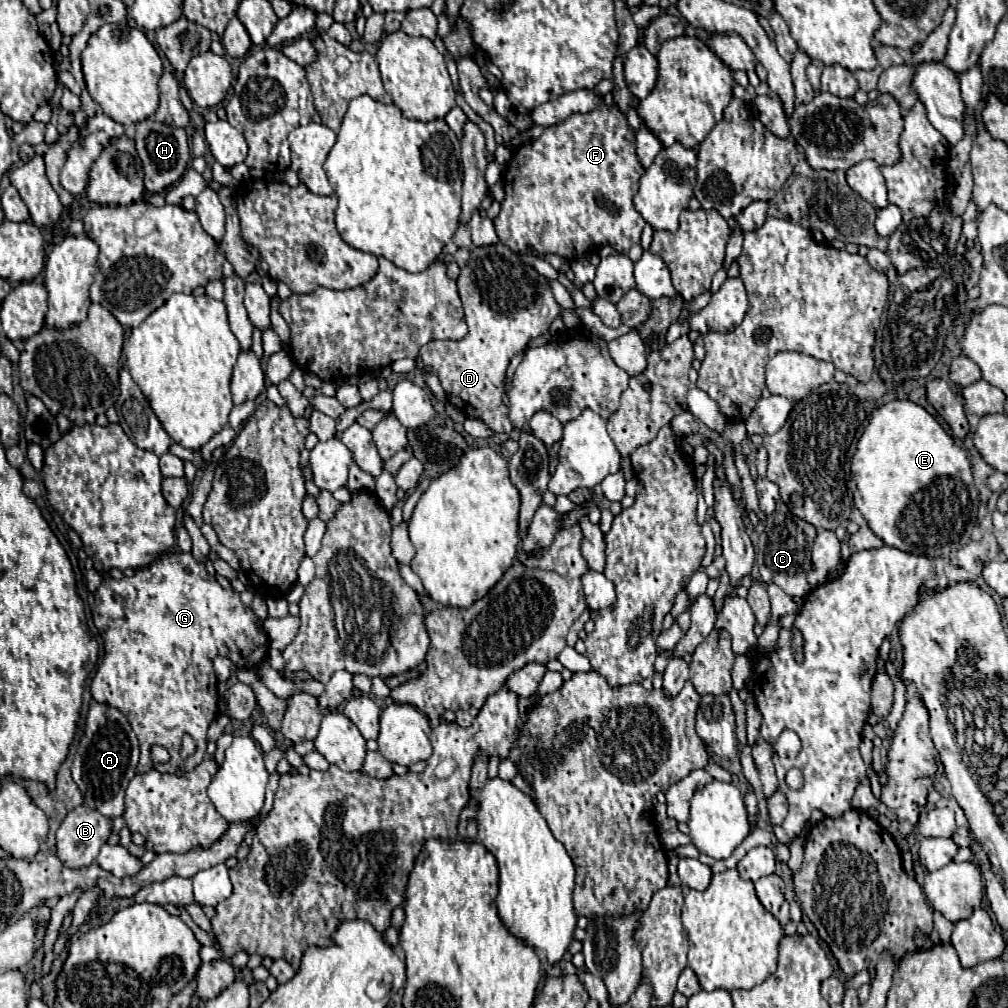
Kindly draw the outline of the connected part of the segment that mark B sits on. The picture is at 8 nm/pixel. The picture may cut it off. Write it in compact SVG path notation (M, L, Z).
M87 805L69 811L57 831L57 853L61 861L71 869L91 865L99 849L107 843L111 827L111 817L101 815L97 809L87 809Z

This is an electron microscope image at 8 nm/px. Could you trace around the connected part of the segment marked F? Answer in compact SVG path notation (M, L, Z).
M601 103L597 109L593 109L591 113L585 113L585 115L583 113L575 113L571 117L567 117L567 121L561 121L559 125L547 127L539 139L535 139L533 143L525 145L521 151L519 149L515 151L515 155L513 155L509 167L507 167L507 173L505 173L505 181L509 183L509 185L505 185L505 201L501 203L501 213L495 219L497 235L499 235L501 243L509 245L513 251L525 251L527 245L533 245L541 253L555 253L555 255L559 255L563 259L581 257L581 255L585 255L585 251L593 251L593 249L599 249L599 247L609 245L609 243L615 245L617 251L627 253L631 245L639 243L641 231L647 225L643 221L641 213L633 207L633 197L635 197L635 193L639 189L639 179L641 179L643 173L645 173L645 169L643 169L643 165L641 165L641 161L639 161L639 157L635 153L635 131L629 127L625 113L615 103L613 105Z

